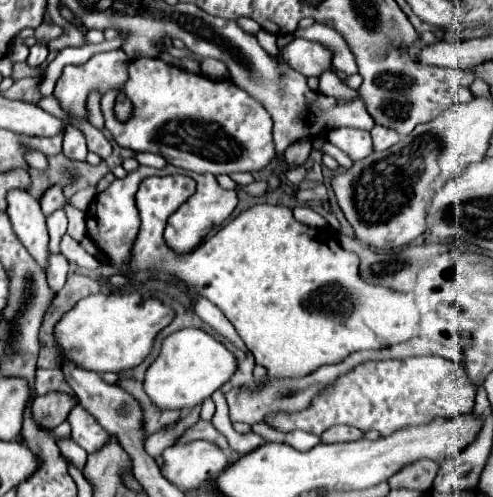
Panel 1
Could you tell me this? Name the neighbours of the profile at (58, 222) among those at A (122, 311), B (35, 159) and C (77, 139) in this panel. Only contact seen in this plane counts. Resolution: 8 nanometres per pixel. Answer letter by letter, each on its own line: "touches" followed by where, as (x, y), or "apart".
A: apart
B: apart
C: apart

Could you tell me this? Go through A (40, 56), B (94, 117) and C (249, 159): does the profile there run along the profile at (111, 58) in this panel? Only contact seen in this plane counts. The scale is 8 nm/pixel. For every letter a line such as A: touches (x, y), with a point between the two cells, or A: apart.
A: apart
B: touches (87, 102)
C: touches (127, 77)

